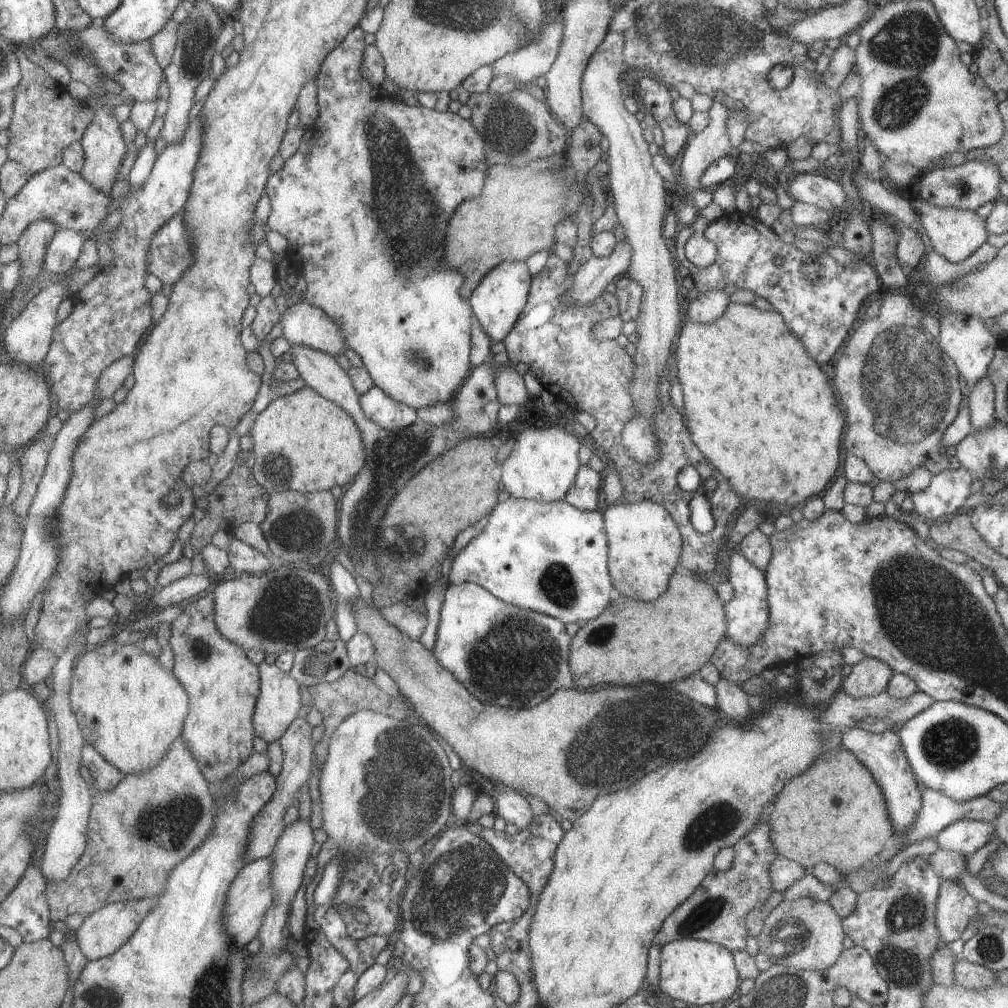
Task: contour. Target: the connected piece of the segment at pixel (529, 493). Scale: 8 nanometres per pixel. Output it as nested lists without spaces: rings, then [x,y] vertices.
[[[563,424],[550,426],[548,428],[526,428],[524,432],[518,433],[517,444],[507,460],[502,465],[502,484],[512,496],[522,499],[534,499],[542,502],[556,502],[565,500],[570,490],[574,488],[578,478],[578,434],[570,433]]]

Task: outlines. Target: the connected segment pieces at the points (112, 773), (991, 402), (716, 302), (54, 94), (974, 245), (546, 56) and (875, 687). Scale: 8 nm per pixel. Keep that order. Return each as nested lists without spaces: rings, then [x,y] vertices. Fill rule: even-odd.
[[[90,743],[84,746],[82,758],[84,759],[83,764],[90,768],[96,788],[100,792],[114,792],[126,778],[126,774],[118,766],[114,766],[104,754],[100,754],[100,751]]]
[[[982,376],[974,384],[970,392],[970,404],[968,404],[972,420],[973,430],[982,430],[994,424],[995,415],[995,390],[992,380],[988,376]]]
[[[721,290],[700,293],[688,306],[688,318],[698,324],[710,324],[726,312],[730,303],[730,295]]]
[[[17,49],[23,68],[22,82],[16,88],[16,114],[9,131],[12,142],[8,154],[13,161],[26,164],[34,175],[65,162],[65,150],[85,139],[86,132],[93,126],[98,114],[89,102],[79,100],[62,84],[55,80],[42,66],[32,62],[30,54]]]
[[[921,200],[915,204],[915,213],[919,215],[921,225],[926,230],[932,246],[948,262],[956,264],[972,256],[988,240],[987,222],[974,211],[932,206]]]
[[[551,21],[544,38],[538,44],[510,53],[495,62],[492,65],[495,78],[510,76],[518,82],[535,83],[538,78],[546,77],[554,68],[564,44],[566,27],[563,22]]]
[[[864,657],[858,664],[851,667],[851,673],[843,677],[843,687],[844,692],[854,698],[873,697],[880,693],[886,693],[890,678],[895,673],[888,664],[872,657]]]

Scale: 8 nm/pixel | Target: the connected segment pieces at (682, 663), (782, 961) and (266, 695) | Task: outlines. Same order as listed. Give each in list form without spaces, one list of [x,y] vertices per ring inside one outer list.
[[[685,572],[670,577],[666,592],[654,602],[644,602],[633,598],[616,595],[609,608],[606,608],[596,619],[580,624],[573,637],[571,652],[572,668],[579,689],[594,689],[598,684],[640,684],[656,682],[668,684],[680,678],[697,675],[716,650],[720,641],[727,636],[725,606],[718,597],[716,585],[704,582],[693,573]]]
[[[810,897],[799,898],[792,902],[780,902],[764,920],[764,928],[760,932],[758,941],[759,947],[766,956],[770,956],[774,965],[790,965],[791,967],[824,971],[830,968],[845,949],[842,942],[845,938],[842,926],[842,918],[829,901],[814,900]]]
[[[264,661],[260,664],[260,668],[263,687],[257,715],[255,716],[257,736],[263,738],[266,743],[281,741],[290,727],[299,719],[298,716],[304,708],[303,684],[298,682],[298,679],[294,678],[292,673],[284,672],[276,663],[268,664]]]

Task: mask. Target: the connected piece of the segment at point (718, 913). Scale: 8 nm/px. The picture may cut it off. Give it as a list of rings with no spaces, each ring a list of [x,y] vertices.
[[[765,811],[758,824],[750,834],[738,840],[732,847],[736,850],[736,858],[730,870],[714,869],[698,888],[675,908],[662,923],[660,932],[656,934],[653,944],[664,946],[668,942],[684,940],[684,938],[710,941],[720,944],[731,953],[746,949],[746,938],[749,936],[746,924],[746,914],[750,908],[764,910],[766,900],[774,891],[770,884],[770,864],[778,855],[770,840],[770,825]]]

